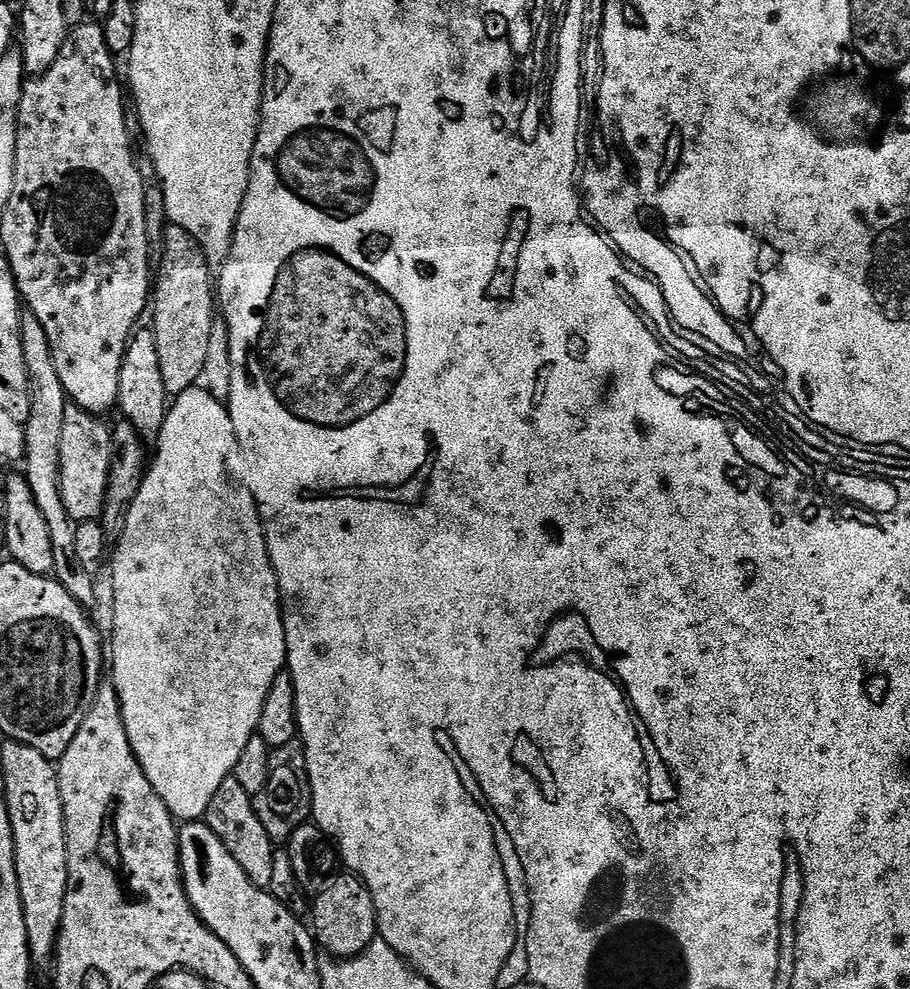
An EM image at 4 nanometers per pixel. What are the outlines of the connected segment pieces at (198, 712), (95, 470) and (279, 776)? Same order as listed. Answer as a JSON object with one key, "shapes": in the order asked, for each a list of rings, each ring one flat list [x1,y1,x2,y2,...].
{"shapes":[[[203,386,191,388,175,397,162,422,160,437,154,441,154,448,156,456,154,452,154,459,144,473,138,498,134,498,130,514,126,514,126,530,115,541,110,556,113,588,110,682,116,687,120,699,126,738,130,738,132,752,138,758,150,786,154,786,158,798,166,802,177,821,196,822,206,814,210,798,214,798,218,786,222,786,224,779,235,773,238,758,242,758,242,750,246,750,246,742,257,735,266,694,274,678,279,672,285,671,288,647,284,633,284,613,280,607,280,587,264,537,264,521,260,518,260,509,256,507,256,499,252,496,247,479,241,473,240,476,236,473,239,468,241,471,245,467,244,453,234,434,234,422,225,401,215,400]],[[69,406,66,418,62,418,62,446,60,447,60,489,62,502,66,506,66,514,74,522,85,520,99,521,102,506,106,502,106,486,110,478,110,462,112,461,112,428,104,425,99,416,92,416,86,410]],[[297,738,278,746,268,753,268,781,258,794,252,797,252,805,258,814,258,822,270,834,273,845,287,845,298,826,309,823,312,814,312,787,308,785,308,767,304,753,304,741]]]}

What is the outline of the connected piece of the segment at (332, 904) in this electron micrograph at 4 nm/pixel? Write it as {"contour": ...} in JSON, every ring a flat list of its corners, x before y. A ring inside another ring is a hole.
{"contour":[[337,875,330,890,322,890,322,894,315,897,310,908,310,928,317,945,323,951,325,948,329,957,347,958,362,954,366,946,370,946,370,942,378,936,376,907,368,887,357,876]]}

